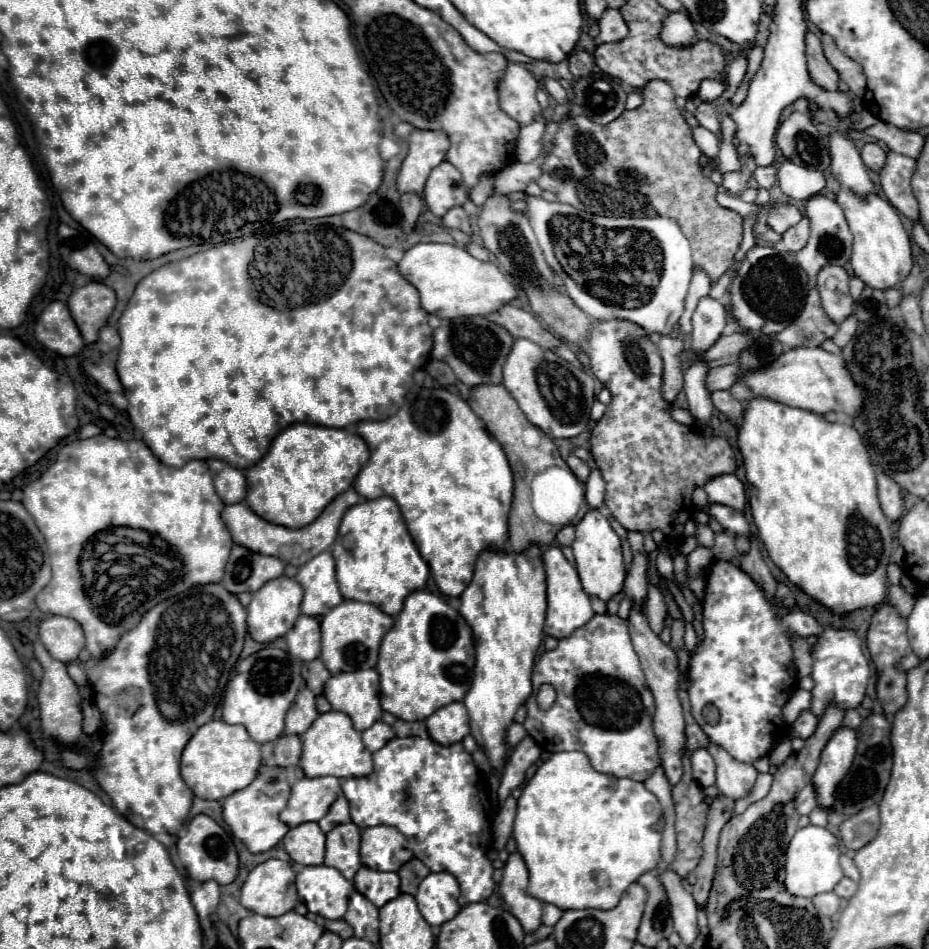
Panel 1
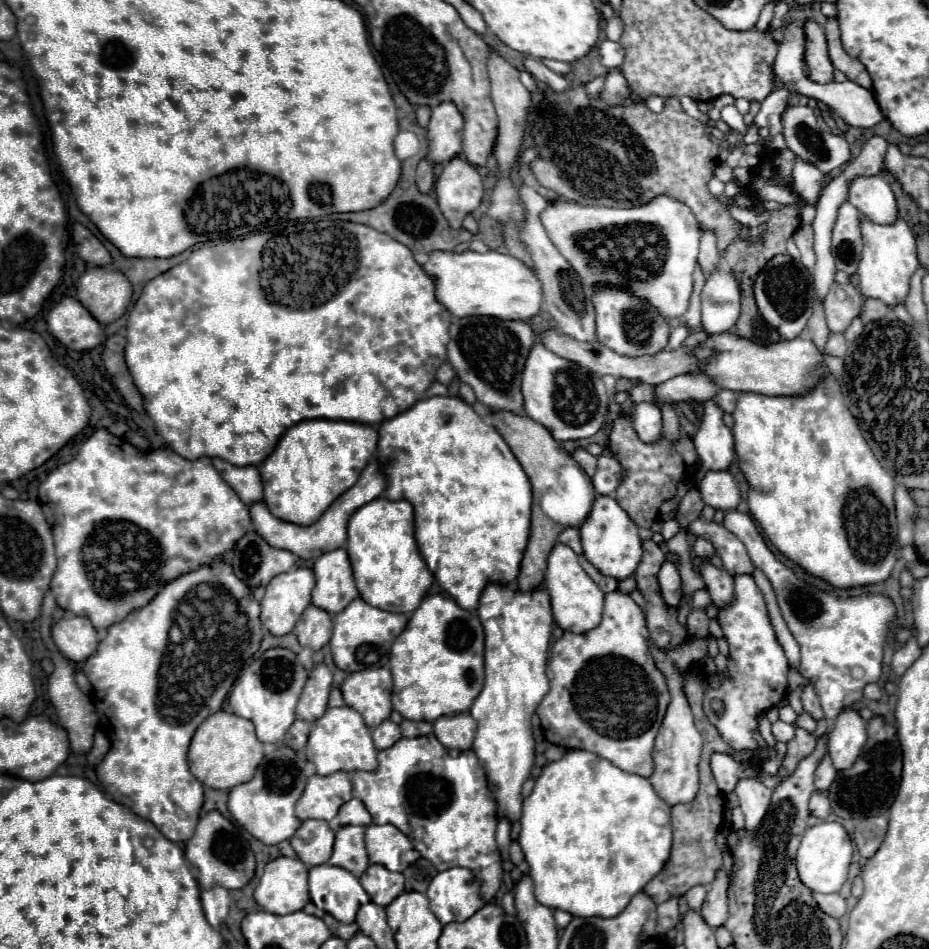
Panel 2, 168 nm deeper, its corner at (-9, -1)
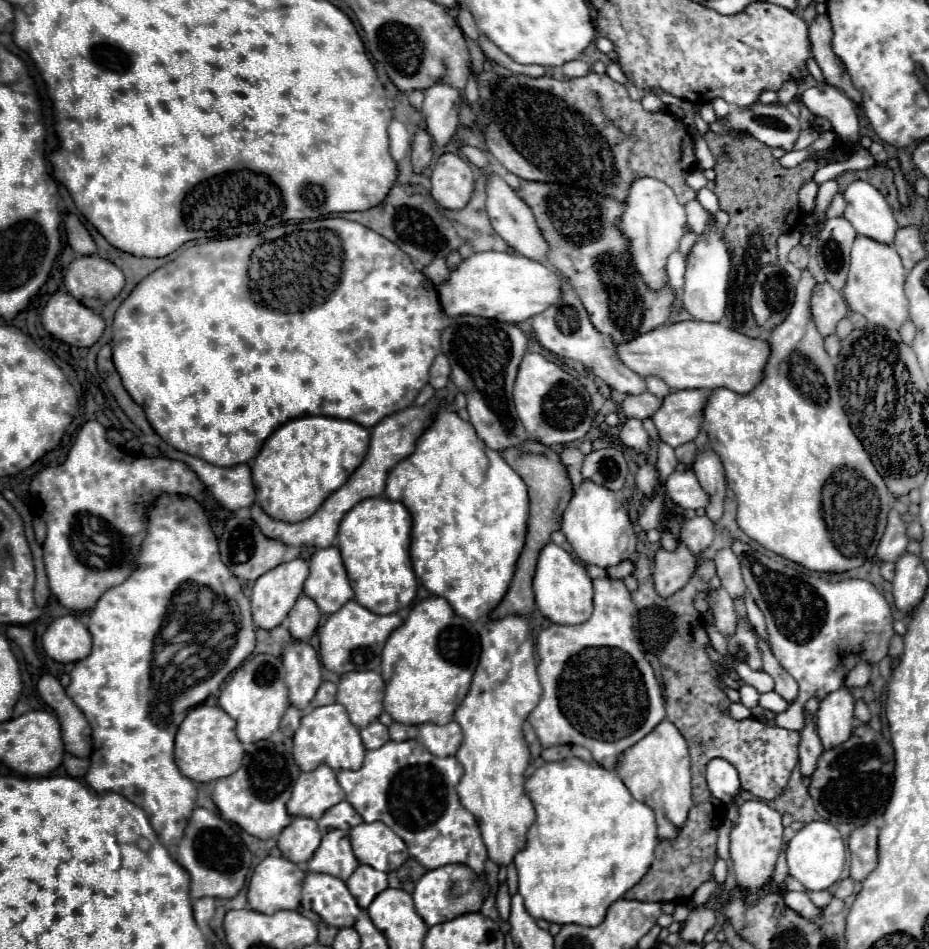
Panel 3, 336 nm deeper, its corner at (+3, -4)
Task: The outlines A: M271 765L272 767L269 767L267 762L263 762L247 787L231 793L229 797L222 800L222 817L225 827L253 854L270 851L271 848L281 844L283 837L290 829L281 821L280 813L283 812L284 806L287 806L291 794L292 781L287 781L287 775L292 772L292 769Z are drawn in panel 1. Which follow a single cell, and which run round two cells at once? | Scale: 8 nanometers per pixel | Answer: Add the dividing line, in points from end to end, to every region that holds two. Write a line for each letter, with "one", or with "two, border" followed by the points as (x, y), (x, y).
A: one

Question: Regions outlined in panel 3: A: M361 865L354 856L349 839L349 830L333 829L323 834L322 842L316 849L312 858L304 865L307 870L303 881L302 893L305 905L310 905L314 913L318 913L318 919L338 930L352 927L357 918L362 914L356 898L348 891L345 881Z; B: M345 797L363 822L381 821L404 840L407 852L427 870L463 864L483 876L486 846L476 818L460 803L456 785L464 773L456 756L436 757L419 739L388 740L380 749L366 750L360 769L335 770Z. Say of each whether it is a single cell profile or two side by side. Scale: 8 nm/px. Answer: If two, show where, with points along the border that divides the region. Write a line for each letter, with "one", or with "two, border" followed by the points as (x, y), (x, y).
A: two, border (307, 872), (332, 874), (338, 876), (344, 882)
B: one

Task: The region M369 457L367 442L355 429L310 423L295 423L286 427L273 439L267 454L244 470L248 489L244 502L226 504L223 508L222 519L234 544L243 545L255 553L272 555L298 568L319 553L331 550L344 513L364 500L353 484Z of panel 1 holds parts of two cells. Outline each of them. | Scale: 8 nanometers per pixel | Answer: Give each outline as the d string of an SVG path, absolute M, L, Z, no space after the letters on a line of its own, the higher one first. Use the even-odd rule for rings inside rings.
M295 423L273 439L263 458L244 470L248 489L244 502L265 521L299 529L315 521L335 497L353 486L369 457L367 442L355 429Z
M352 486L347 491L343 491L339 496L335 497L319 517L312 521L307 526L300 527L299 529L289 529L283 525L276 525L269 521L265 521L259 517L259 514L253 512L246 502L234 503L225 505L222 511L222 519L228 527L228 531L233 538L234 544L243 545L255 553L263 555L272 555L281 559L286 564L292 564L300 568L303 564L307 563L312 557L316 557L323 551L331 550L336 537L340 522L344 513L347 512L352 505L362 502L364 498Z

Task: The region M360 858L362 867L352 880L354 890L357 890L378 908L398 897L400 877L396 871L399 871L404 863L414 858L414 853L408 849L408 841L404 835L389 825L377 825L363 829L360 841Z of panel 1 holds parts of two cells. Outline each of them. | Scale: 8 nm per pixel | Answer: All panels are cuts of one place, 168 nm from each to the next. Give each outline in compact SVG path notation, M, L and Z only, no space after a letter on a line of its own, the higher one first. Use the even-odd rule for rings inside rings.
M389 825L367 827L361 832L360 858L362 866L377 871L396 872L414 858L403 834Z
M366 866L357 871L352 885L354 890L378 908L400 894L400 877L397 872L377 871Z

